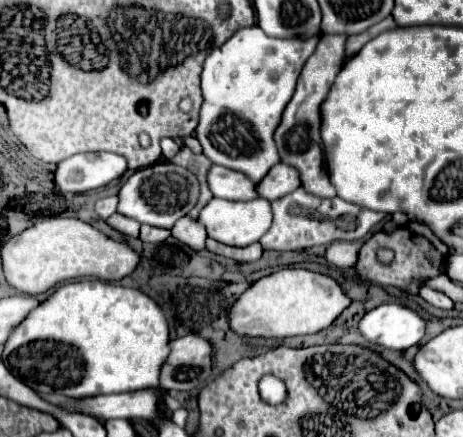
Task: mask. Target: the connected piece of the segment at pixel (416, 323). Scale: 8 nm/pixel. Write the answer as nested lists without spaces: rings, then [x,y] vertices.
[[[381,304],[359,320],[359,334],[371,344],[389,350],[407,350],[423,338],[425,320],[411,308]]]

